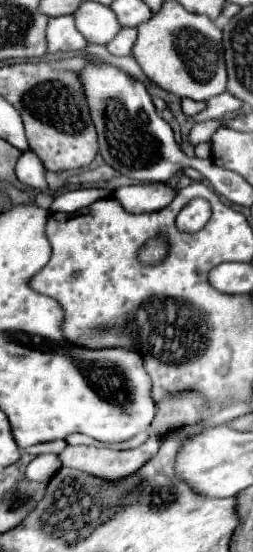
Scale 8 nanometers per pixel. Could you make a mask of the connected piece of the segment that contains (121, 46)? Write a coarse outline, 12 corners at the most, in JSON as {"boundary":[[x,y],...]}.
{"boundary":[[122,29],[108,51],[116,57],[132,55],[136,29]]}

